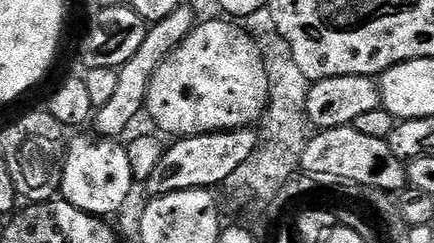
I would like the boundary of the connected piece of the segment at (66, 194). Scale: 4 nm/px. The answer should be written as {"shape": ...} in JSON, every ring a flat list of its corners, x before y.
{"shape":[[92,135,93,137,77,137,68,142,65,155,65,166,61,172,60,196,67,203,79,207,79,211,92,213,94,217,102,219,112,218,112,213,117,213,129,201,133,193,135,180,132,175,132,163,128,158,126,146,120,140,112,137]]}

